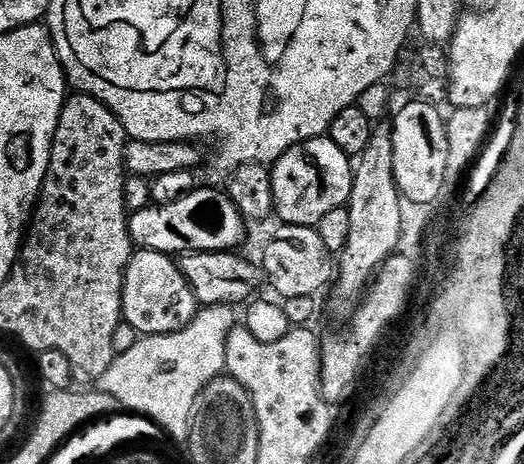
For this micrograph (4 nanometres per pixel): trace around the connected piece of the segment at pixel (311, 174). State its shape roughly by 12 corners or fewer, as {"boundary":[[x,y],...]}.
{"boundary":[[332,138],[272,163],[276,217],[316,228],[346,205],[354,163]]}

